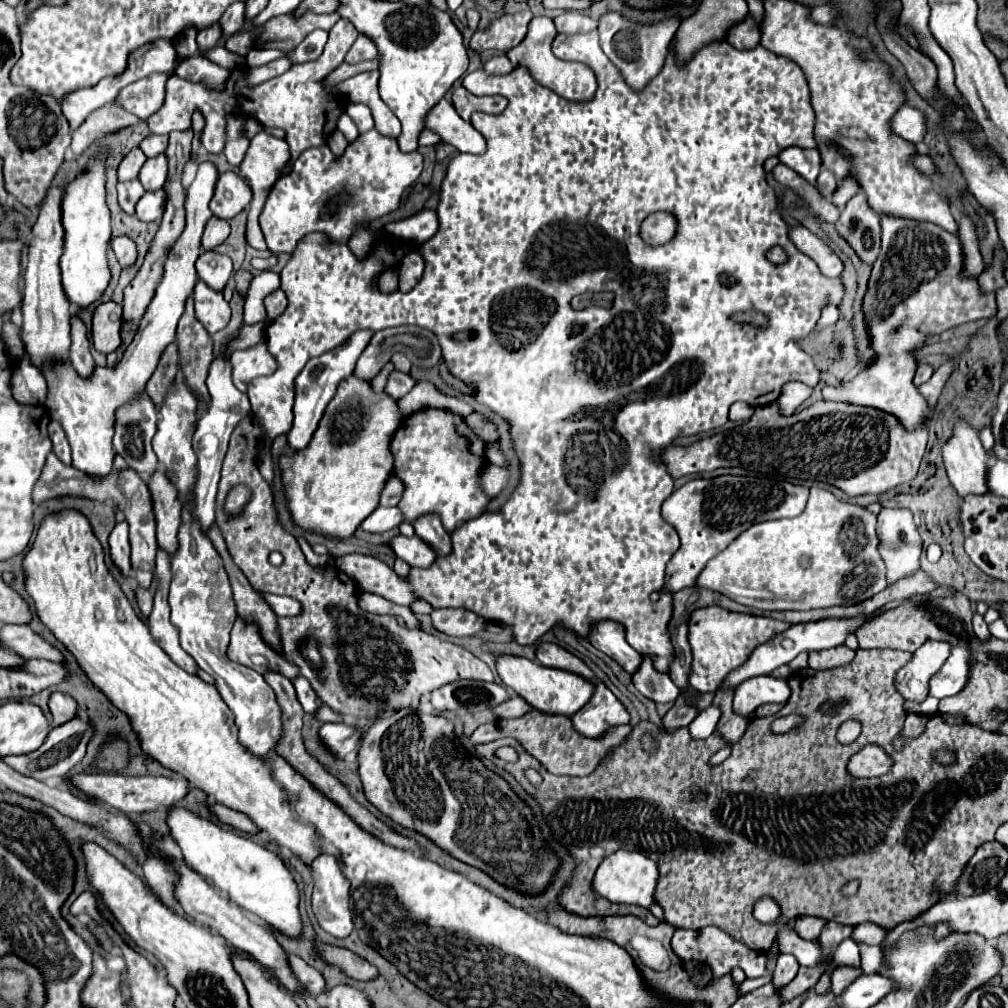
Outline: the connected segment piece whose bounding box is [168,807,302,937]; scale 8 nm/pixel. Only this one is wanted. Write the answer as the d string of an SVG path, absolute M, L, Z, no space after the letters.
M180 807L172 809L172 813L168 815L168 827L182 849L186 865L208 877L220 891L228 893L228 897L236 905L262 919L260 923L272 925L288 937L300 935L302 921L298 913L298 887L292 879L292 873L274 851Z

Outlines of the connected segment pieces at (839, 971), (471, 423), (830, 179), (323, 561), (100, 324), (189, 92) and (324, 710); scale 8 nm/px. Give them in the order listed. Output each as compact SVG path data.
M834 967L830 969L830 979L832 979L832 991L834 995L840 995L844 987L848 987L862 971L852 969L852 967Z
M478 413L468 415L468 417L466 417L466 425L468 425L468 429L470 429L476 437L480 437L486 445L496 443L498 435L496 435L496 431L494 431L494 425L488 423L482 415L478 415Z
M822 171L822 173L818 175L818 179L816 179L816 189L820 191L820 195L830 197L832 191L836 191L836 187L838 187L838 181L834 179L834 175L832 175L830 171Z
M297 537L298 543L302 552L304 553L307 562L312 566L326 567L329 563L329 557L327 555L317 555L312 551L311 546L302 537Z
M114 301L100 303L92 315L92 339L94 349L100 353L112 353L122 343L120 339L120 305Z
M340 19L332 29L328 43L324 47L324 53L316 61L308 61L302 65L292 65L284 75L274 77L266 83L260 83L256 87L246 87L246 71L236 69L230 73L230 79L226 83L226 91L216 93L204 89L200 83L190 83L186 79L180 79L172 75L166 83L166 107L160 107L152 117L148 117L148 127L156 135L168 135L176 129L188 129L192 127L192 113L194 109L200 109L204 115L204 131L202 131L202 145L209 153L220 153L226 140L226 117L232 114L254 113L258 121L264 127L280 127L286 131L286 141L290 145L290 161L280 171L280 175L286 175L288 169L292 169L292 163L300 157L302 151L308 147L320 147L326 145L328 137L336 131L338 117L346 113L348 105L362 103L368 105L374 117L374 127L378 133L386 137L398 137L400 135L400 121L398 117L382 103L378 95L378 71L358 73L334 87L334 93L324 83L326 75L332 73L340 63L344 63L344 55L356 41L356 27L348 19Z
M326 705L321 706L318 711L316 711L316 715L314 715L314 717L324 723L337 723L343 721L342 716L332 712L332 709Z

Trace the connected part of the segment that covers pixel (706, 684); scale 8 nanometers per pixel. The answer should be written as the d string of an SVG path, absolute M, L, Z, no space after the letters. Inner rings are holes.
M706 607L694 611L688 621L688 643L692 647L692 665L688 673L688 683L702 693L714 693L722 679L742 665L756 645L768 641L776 633L788 629L790 623L776 621L768 617L754 617L744 613L732 613L722 607Z

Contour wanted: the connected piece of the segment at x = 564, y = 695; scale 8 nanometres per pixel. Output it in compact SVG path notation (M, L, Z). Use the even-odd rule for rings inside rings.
M498 655L496 657L496 671L502 679L502 683L510 689L514 689L520 697L524 697L534 709L540 709L544 713L554 713L554 715L574 715L580 707L588 703L592 697L592 681L584 679L582 675L570 673L570 671L560 671L552 667L542 667L536 661L530 661L526 657L518 655Z

